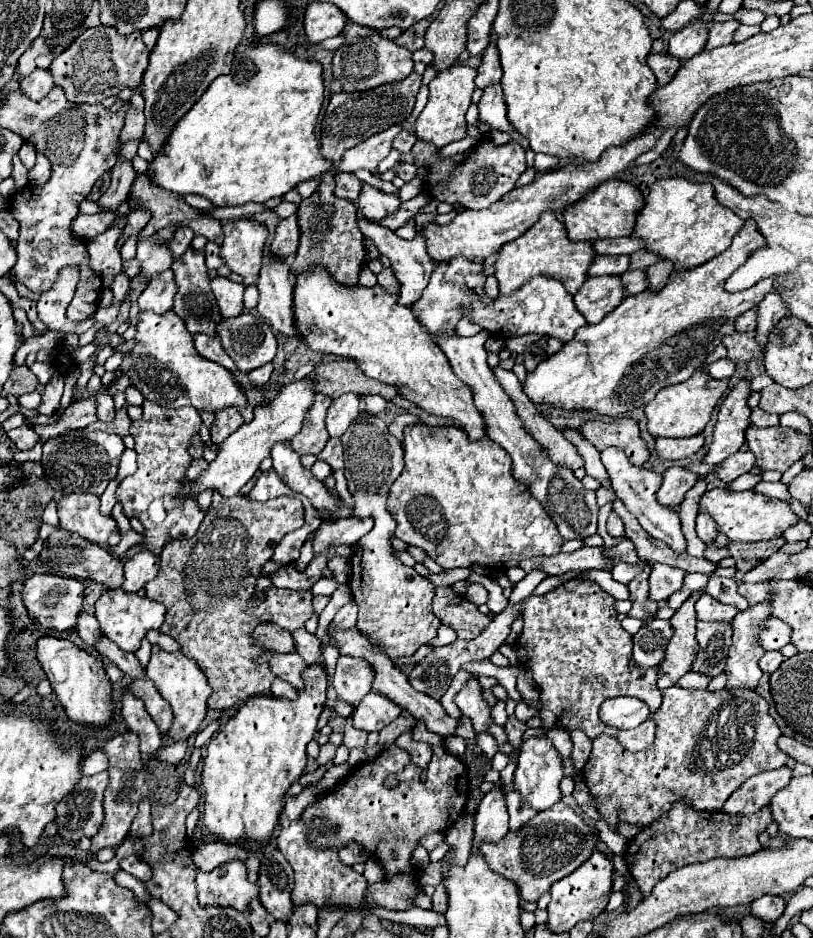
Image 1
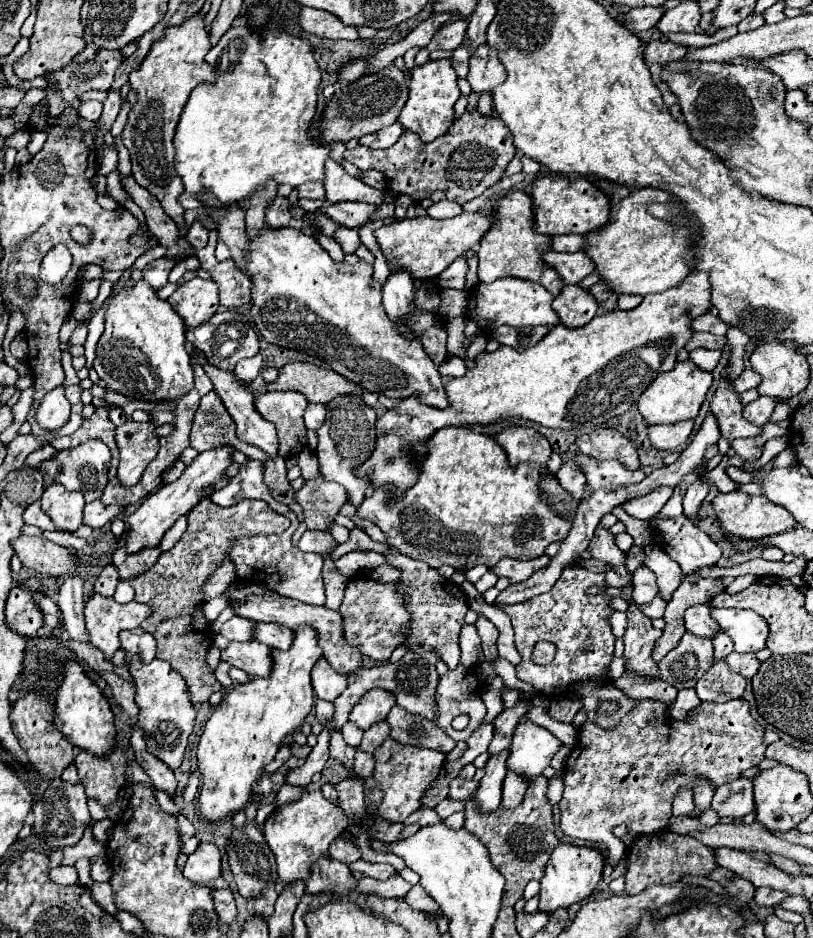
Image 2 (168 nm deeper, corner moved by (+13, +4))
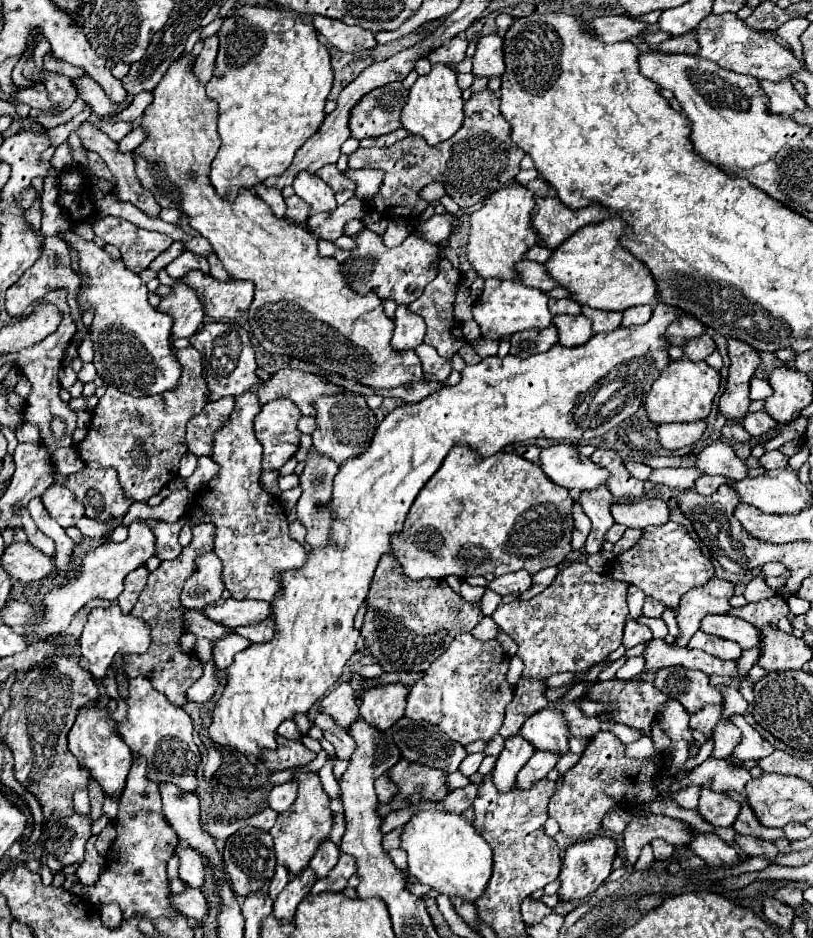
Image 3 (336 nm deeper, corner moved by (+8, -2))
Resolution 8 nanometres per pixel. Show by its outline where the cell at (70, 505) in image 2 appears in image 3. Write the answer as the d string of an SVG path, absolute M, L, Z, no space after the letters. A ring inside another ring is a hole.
M51 485L41 499L49 515L61 527L73 527L85 515L85 507L69 493L69 489L65 489L65 485Z

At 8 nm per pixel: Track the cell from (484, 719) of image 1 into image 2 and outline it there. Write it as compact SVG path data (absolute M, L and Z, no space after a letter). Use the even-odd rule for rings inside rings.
M392 547L384 555L388 559L388 565L402 571L398 583L400 583L400 593L404 595L406 609L410 613L410 623L400 627L400 633L406 635L406 639L400 645L408 645L414 651L436 651L440 659L450 669L454 669L460 661L458 637L464 625L464 615L468 611L468 601L464 597L466 593L462 591L462 587L442 577L436 569L428 567L424 561L408 559L406 555L400 555Z

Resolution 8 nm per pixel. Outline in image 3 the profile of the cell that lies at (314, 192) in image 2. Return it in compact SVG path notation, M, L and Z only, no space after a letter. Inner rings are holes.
M297 195L285 199L285 203L287 203L287 217L293 219L293 221L297 221L297 223L307 221L307 217L311 215L311 211L309 211L311 205L307 205L307 203L305 203L301 197L297 197Z

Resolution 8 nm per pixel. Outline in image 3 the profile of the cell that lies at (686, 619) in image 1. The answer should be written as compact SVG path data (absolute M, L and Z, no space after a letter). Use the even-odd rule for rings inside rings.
M713 577L705 585L691 589L685 593L677 607L677 623L679 637L675 639L675 647L687 647L691 635L701 627L703 617L715 613L727 613L731 609L729 599L733 597L733 583Z

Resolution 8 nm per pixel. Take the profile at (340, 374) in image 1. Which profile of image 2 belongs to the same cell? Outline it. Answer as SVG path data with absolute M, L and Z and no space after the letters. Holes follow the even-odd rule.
M288 363L280 369L278 379L268 383L268 391L298 391L308 403L326 405L336 395L360 395L362 387L344 379L332 369L312 363Z

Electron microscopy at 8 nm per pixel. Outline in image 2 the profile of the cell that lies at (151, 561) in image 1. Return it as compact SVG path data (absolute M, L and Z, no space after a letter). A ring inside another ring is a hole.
M106 565L106 567L102 569L102 573L100 573L100 577L96 579L94 593L112 597L116 585L118 585L118 573L116 573L116 567L114 567L114 565Z

